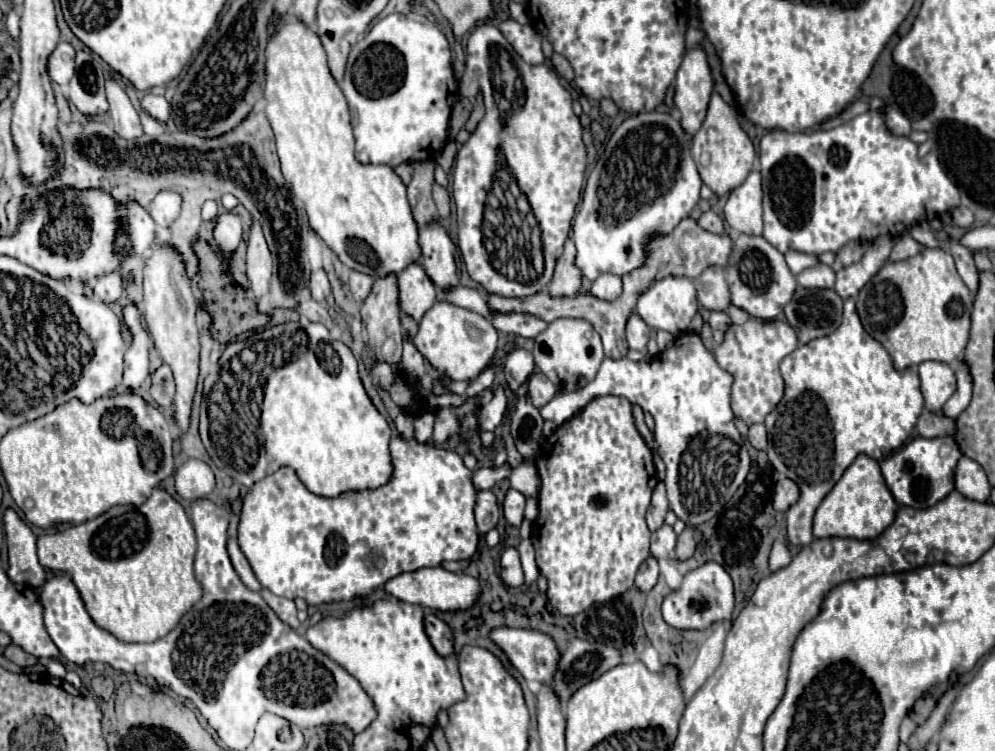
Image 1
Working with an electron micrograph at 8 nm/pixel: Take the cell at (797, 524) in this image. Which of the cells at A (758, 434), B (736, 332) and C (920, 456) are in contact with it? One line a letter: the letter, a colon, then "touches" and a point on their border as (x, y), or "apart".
A: touches (767, 436)
B: touches (783, 383)
C: touches (899, 448)

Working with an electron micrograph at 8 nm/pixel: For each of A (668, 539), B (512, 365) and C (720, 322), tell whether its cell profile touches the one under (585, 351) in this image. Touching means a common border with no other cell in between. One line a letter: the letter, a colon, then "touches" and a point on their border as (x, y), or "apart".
A: apart
B: touches (533, 358)
C: apart

